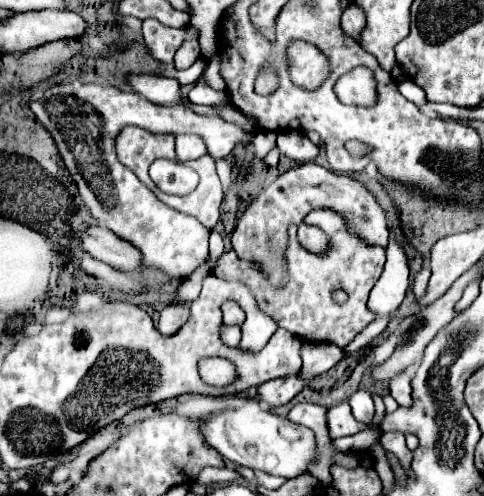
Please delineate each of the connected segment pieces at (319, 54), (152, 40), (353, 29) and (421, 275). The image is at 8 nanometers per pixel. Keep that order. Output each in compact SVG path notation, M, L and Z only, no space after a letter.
M292 40L286 56L290 80L304 90L318 90L330 74L330 62L326 54L310 42Z
M146 18L142 22L142 34L144 34L144 46L150 52L150 56L158 62L170 64L176 50L186 40L196 40L198 28L186 26L186 28L168 28L160 24L156 18Z
M350 4L342 12L342 26L352 38L358 38L364 28L364 12L360 8L356 8L356 4Z
M422 266L420 272L414 274L414 282L412 282L412 292L416 294L416 298L420 298L426 290L426 284L428 284L428 278L430 278L430 268L428 266Z

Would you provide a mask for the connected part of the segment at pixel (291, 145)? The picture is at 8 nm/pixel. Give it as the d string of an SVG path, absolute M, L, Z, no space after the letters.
M294 130L278 132L276 146L280 154L292 160L300 160L300 162L308 162L318 156L318 148L308 140L308 136L304 136L302 132L294 132Z

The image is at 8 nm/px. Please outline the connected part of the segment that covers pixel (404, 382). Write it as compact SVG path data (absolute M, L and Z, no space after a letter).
M400 372L400 376L394 376L390 380L390 396L402 408L412 406L412 386L410 386L410 382L412 382L410 372Z

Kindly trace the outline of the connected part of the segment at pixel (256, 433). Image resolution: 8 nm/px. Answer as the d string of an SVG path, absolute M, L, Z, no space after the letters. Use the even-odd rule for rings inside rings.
M246 398L246 404L238 408L210 412L202 416L200 422L200 432L210 448L214 448L222 458L252 470L262 470L290 480L304 474L306 466L314 458L314 432L270 410L262 410L254 398Z

